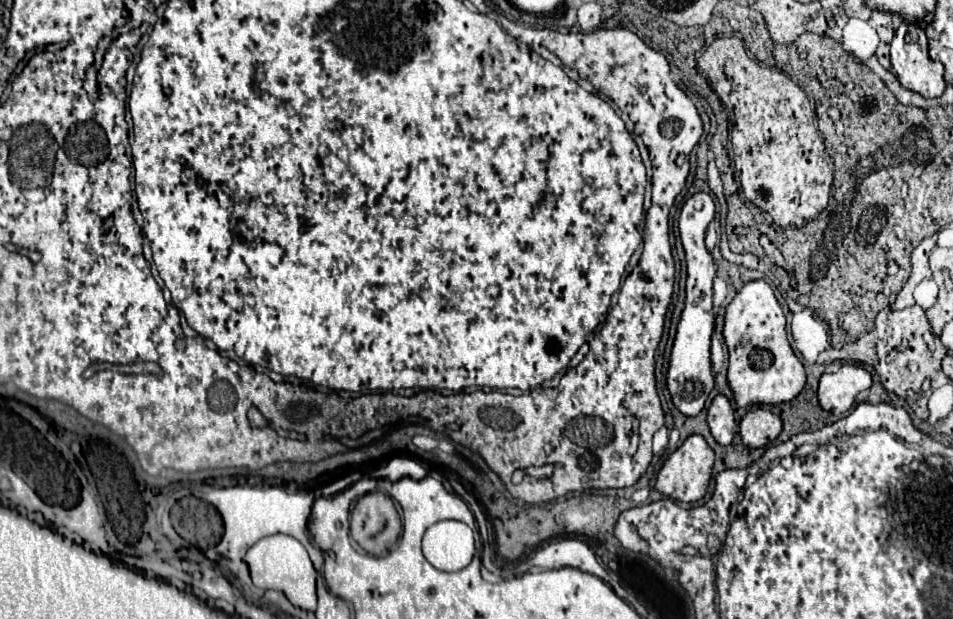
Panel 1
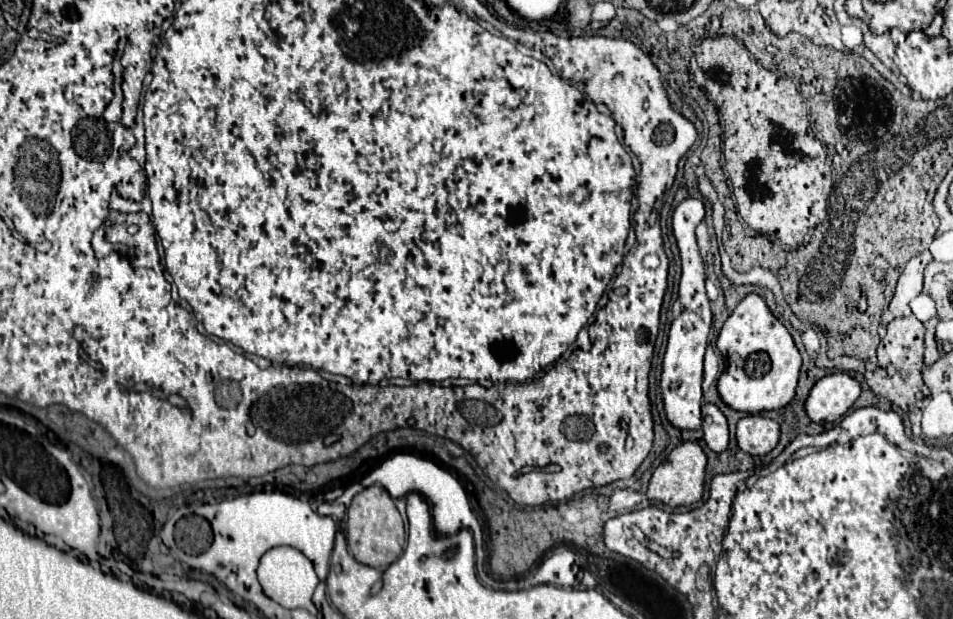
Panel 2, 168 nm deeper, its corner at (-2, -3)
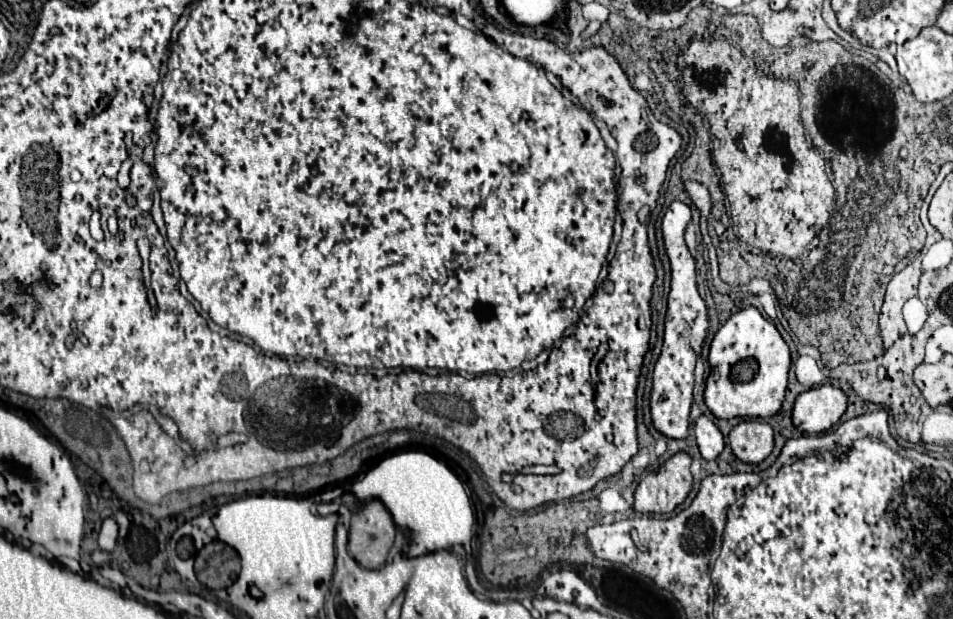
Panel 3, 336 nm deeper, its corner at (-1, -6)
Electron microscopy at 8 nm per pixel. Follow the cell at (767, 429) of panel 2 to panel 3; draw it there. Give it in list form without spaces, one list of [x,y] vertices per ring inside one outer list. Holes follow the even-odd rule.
[[[742,420],[730,430],[728,440],[734,456],[748,464],[760,464],[774,448],[774,432],[760,420]]]

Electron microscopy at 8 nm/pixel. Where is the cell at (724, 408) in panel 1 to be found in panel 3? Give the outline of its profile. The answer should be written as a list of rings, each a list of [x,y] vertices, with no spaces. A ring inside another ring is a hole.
[[[700,416],[694,424],[692,430],[696,434],[696,442],[698,442],[698,450],[702,454],[704,460],[714,460],[718,458],[718,454],[724,450],[724,436],[722,432],[714,426],[712,420],[708,420],[706,416]]]

